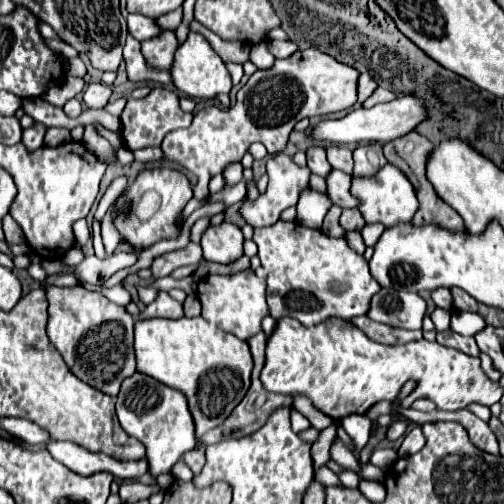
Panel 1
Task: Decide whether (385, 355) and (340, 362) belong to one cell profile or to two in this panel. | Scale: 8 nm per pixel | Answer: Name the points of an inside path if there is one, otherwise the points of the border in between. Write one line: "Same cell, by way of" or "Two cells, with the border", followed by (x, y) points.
Same cell, by way of (385, 357)

